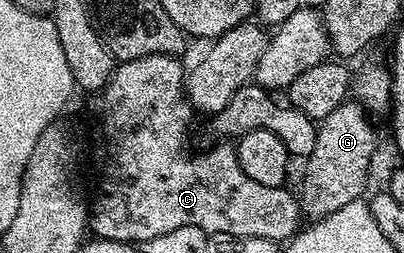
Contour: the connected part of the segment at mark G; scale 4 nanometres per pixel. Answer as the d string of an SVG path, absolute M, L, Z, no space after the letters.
M346 102L331 110L331 114L320 121L315 150L311 150L304 161L305 177L301 180L299 191L302 213L310 221L335 214L335 210L343 210L347 202L355 202L366 195L365 183L369 180L369 167L377 152L377 136L369 120L372 120L370 113L360 104Z

